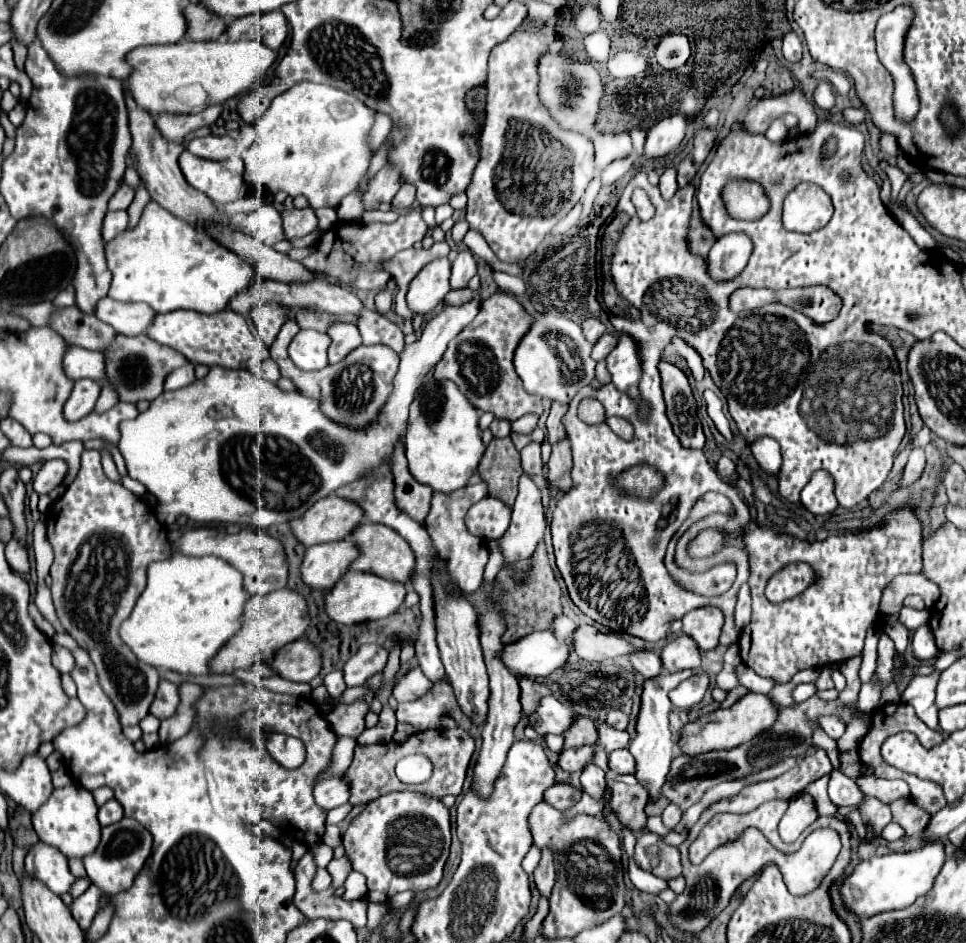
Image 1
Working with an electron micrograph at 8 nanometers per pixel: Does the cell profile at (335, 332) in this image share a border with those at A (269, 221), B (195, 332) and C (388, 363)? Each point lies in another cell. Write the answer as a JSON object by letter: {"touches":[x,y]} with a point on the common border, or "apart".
{"A":"apart","B":"apart","C":{"touches":[346,355]}}

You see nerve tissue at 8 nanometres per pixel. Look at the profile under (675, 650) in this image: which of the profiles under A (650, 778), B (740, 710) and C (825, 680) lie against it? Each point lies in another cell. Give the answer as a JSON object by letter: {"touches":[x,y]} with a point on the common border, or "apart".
{"A":{"touches":[681,670]},"B":"apart","C":"apart"}

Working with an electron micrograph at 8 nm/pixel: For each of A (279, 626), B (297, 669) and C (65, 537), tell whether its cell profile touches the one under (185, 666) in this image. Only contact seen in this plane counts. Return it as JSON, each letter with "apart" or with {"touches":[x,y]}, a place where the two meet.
{"A":{"touches":[230,636]},"B":"apart","C":{"touches":[132,610]}}

